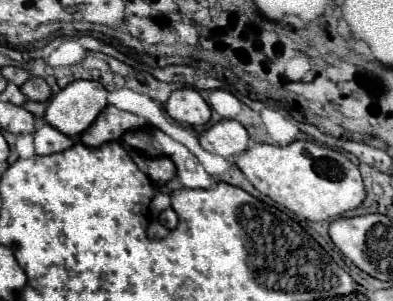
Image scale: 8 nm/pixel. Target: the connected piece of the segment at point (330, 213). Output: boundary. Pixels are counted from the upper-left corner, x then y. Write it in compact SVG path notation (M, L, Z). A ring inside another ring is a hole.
M298 140L288 146L250 144L236 156L236 166L262 194L312 222L342 216L344 212L358 208L366 198L360 172L346 156L308 140Z

